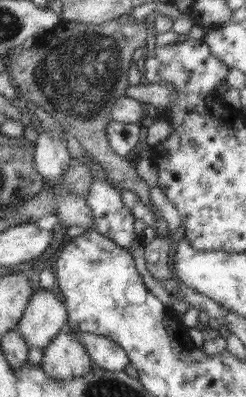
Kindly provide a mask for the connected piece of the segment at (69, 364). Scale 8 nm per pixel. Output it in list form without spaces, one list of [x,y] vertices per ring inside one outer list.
[[[66,326],[44,348],[41,366],[56,379],[73,379],[88,373],[94,364],[76,331]]]

